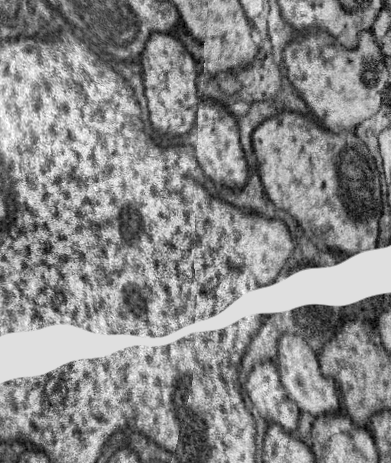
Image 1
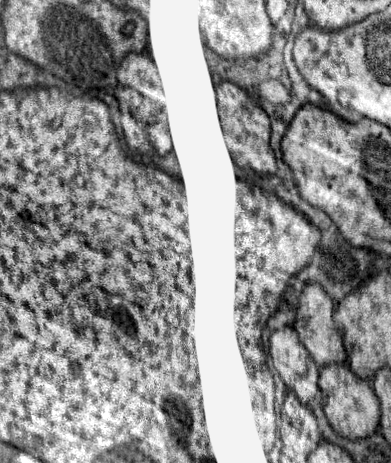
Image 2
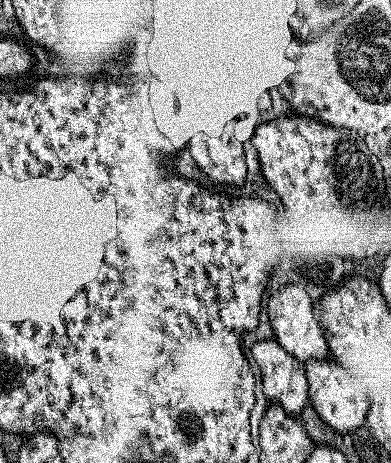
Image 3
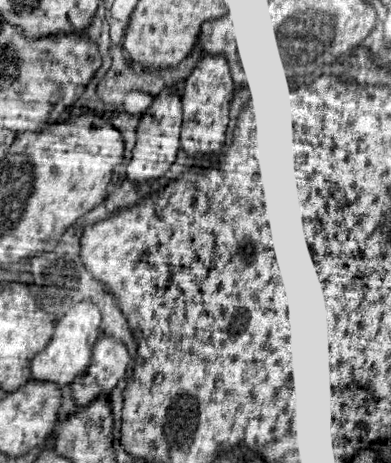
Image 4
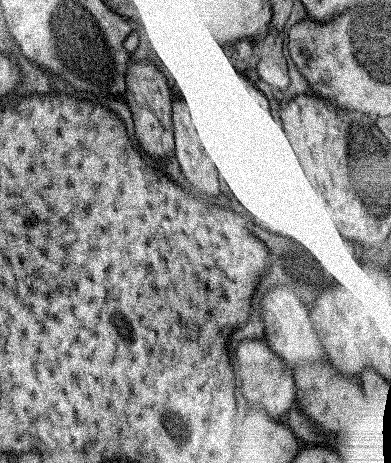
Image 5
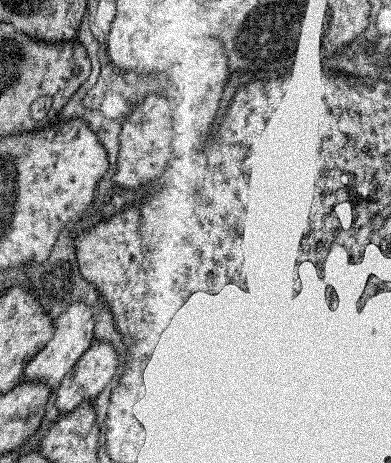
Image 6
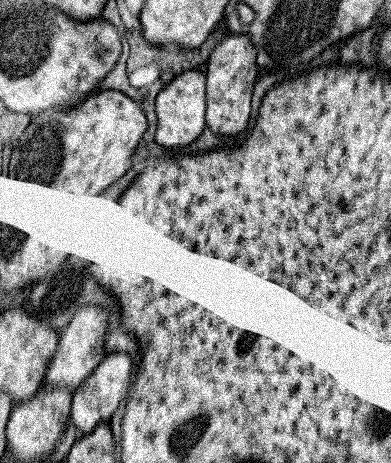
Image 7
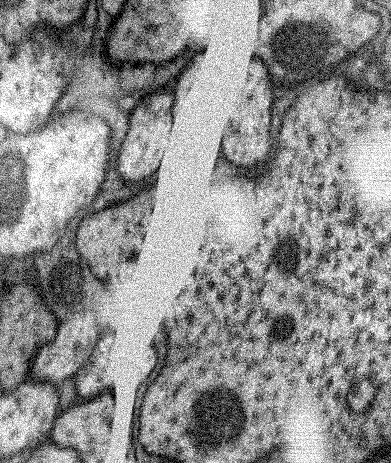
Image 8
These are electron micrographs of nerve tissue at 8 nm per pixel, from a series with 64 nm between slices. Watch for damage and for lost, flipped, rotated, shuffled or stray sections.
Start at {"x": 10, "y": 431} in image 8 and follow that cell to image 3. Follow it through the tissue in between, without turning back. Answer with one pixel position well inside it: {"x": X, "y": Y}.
{"x": 342, "y": 401}

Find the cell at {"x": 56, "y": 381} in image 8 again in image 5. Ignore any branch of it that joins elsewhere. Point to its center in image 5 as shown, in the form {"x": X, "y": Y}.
{"x": 286, "y": 328}

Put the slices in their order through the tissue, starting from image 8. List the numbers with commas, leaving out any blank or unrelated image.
8, 1, 4, 6, 2, 7, 5, 3

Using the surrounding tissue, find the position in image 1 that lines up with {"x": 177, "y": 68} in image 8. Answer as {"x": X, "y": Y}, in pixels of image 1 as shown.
{"x": 195, "y": 53}

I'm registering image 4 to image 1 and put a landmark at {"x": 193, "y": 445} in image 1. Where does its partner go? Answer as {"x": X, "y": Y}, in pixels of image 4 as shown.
{"x": 179, "y": 427}

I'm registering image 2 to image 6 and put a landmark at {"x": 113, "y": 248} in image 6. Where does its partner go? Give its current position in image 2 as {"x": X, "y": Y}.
{"x": 278, "y": 235}

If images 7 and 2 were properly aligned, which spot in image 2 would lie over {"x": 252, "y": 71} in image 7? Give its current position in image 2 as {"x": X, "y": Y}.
{"x": 121, "y": 90}

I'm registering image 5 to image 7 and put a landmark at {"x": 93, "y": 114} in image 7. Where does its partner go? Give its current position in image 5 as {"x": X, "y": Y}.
{"x": 322, "y": 122}

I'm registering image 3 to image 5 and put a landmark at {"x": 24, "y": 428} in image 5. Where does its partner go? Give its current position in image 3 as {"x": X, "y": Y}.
{"x": 38, "y": 410}

